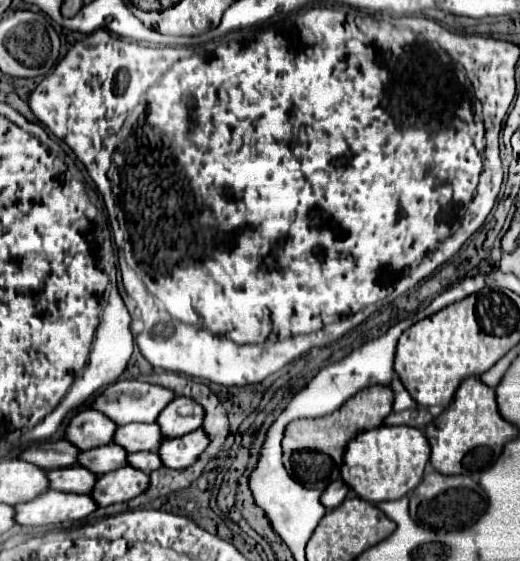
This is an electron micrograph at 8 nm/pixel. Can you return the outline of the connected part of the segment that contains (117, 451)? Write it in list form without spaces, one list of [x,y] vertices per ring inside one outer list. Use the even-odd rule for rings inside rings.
[[[105,444],[105,446],[91,448],[87,452],[81,452],[77,456],[77,464],[91,470],[93,474],[105,474],[105,472],[127,466],[125,456],[127,456],[127,452],[121,446]]]

